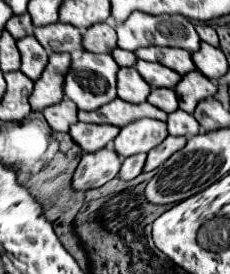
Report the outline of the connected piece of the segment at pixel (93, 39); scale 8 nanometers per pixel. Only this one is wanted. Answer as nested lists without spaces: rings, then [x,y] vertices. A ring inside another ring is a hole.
[[[97,23],[83,31],[83,49],[91,53],[111,53],[117,45],[117,33],[109,23]]]

